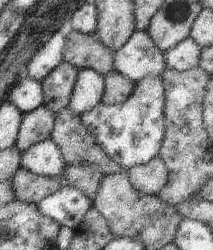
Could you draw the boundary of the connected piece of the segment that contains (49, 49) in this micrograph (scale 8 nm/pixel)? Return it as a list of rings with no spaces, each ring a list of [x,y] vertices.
[[[60,31],[53,32],[50,39],[41,45],[27,63],[28,76],[37,82],[42,80],[61,62],[65,50],[66,36]]]

